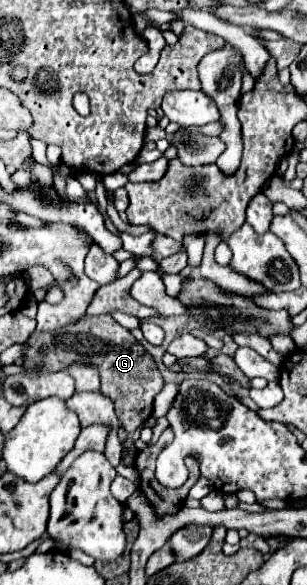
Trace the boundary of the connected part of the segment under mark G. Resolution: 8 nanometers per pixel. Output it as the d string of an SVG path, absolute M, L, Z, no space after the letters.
M82 315L78 321L64 325L62 329L30 335L30 361L24 361L24 367L32 369L38 363L44 363L42 371L60 371L78 359L90 359L102 377L102 393L110 397L116 405L116 415L120 425L134 433L140 423L144 423L152 415L152 401L162 391L164 381L152 357L144 351L144 347L132 337L130 331L120 327L110 315Z

